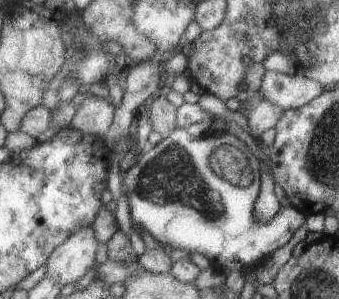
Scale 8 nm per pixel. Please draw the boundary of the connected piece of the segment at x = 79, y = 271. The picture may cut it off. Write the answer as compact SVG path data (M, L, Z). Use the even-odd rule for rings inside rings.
M90 227L79 229L53 252L46 265L46 275L51 275L61 283L75 283L89 270L98 248L95 234Z

